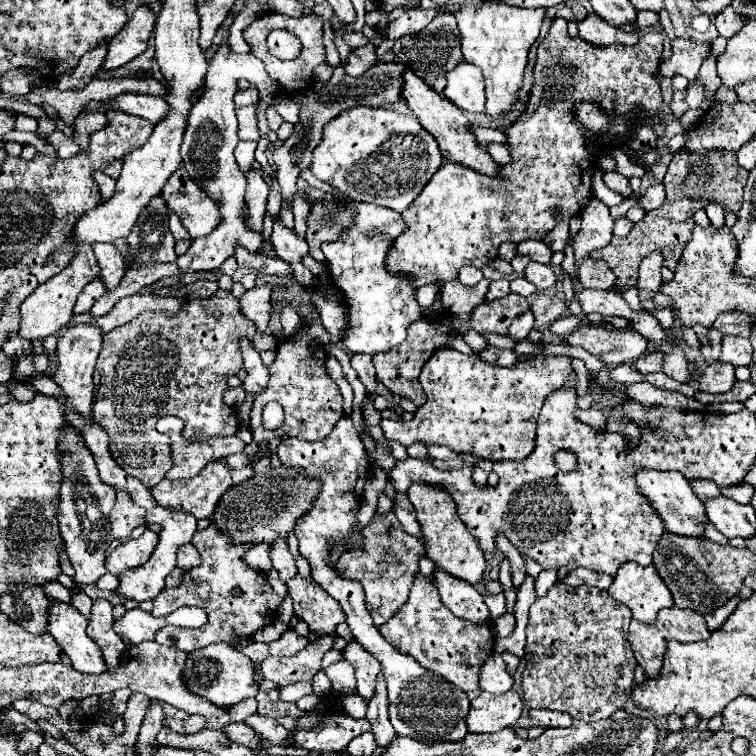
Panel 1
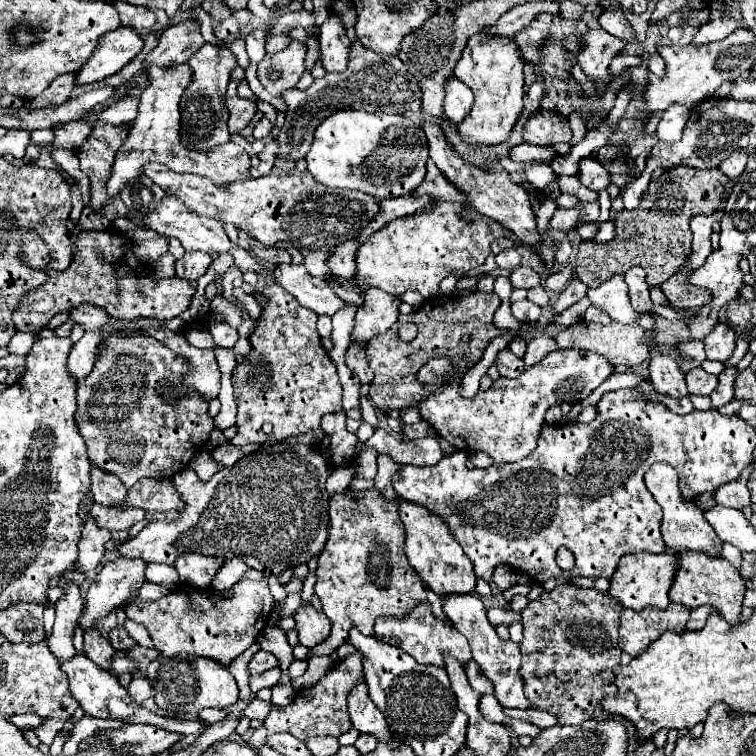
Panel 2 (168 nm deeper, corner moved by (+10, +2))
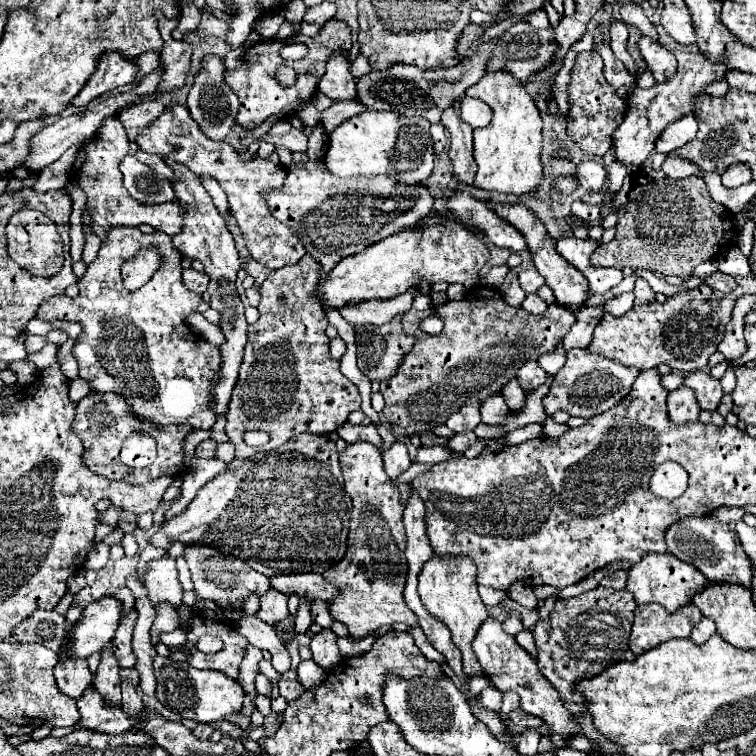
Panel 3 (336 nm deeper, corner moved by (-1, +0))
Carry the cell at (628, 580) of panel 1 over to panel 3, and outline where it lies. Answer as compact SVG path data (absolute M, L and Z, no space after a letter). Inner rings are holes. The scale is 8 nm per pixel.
M670 552L666 554L648 554L640 562L636 562L628 572L628 586L626 590L634 594L634 600L638 606L656 602L668 612L674 612L676 608L682 608L692 602L692 596L702 592L702 588L708 586L708 580L702 576L700 570L694 566L678 560Z

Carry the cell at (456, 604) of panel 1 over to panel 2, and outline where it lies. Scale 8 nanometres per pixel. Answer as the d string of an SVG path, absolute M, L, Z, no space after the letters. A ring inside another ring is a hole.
M445 594L443 600L443 612L453 622L453 626L469 640L473 650L473 660L481 666L483 674L493 682L495 686L495 698L501 702L501 706L507 708L527 708L527 698L523 694L523 682L519 676L519 646L513 642L501 642L495 628L487 620L487 610L477 594Z

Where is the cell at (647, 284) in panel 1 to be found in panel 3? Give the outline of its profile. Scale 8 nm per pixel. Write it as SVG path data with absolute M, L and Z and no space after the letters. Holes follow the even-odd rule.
M643 278L636 280L636 286L634 286L633 294L636 296L634 304L640 306L640 304L652 304L656 300L656 294L654 290L650 288L648 282Z

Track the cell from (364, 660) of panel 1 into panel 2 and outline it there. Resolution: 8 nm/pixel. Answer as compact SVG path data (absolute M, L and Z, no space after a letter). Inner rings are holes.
M363 678L349 692L347 706L349 706L351 724L359 732L375 734L379 740L389 740L391 738L387 722L385 722L385 716L383 716L381 710L377 710L377 706L369 698L369 690L367 690L367 684L365 684Z

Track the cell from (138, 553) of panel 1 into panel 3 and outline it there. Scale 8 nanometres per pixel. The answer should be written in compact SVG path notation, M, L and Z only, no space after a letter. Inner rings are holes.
M304 432L304 434L300 434L300 436L294 436L294 438L288 440L286 444L282 444L282 446L278 448L276 454L272 454L272 452L268 452L268 454L266 454L266 452L258 452L256 456L252 456L252 458L248 458L248 460L236 460L236 458L234 458L232 464L230 464L224 472L220 472L214 480L206 482L206 484L200 488L200 492L198 492L196 498L190 502L190 506L188 506L188 510L186 510L184 514L174 516L174 518L170 518L168 522L164 522L164 524L160 526L160 530L150 538L150 544L158 546L158 548L164 548L164 550L170 548L170 542L172 542L172 540L180 540L180 542L184 542L186 546L188 546L188 544L208 544L208 546L212 546L212 548L220 548L220 552L228 552L228 554L234 554L234 556L244 558L246 562L250 562L250 566L252 566L254 570L262 572L264 576L288 574L288 562L300 562L300 560L306 562L306 566L296 568L296 570L290 570L290 572L318 572L318 574L322 574L322 572L326 572L330 566L334 566L336 562L340 562L340 560L344 558L344 554L346 554L348 520L350 520L348 508L350 508L350 496L348 496L346 490L344 490L342 472L340 472L340 464L338 464L338 450L336 450L334 442L328 440L328 436L316 436L316 434Z

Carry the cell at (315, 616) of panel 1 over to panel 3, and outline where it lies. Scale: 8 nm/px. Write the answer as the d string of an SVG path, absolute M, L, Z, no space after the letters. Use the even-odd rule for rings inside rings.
M322 630L310 642L312 660L320 668L324 668L324 670L330 670L332 666L336 666L342 660L340 650L338 650L338 644L336 644L336 638L338 636L332 630Z

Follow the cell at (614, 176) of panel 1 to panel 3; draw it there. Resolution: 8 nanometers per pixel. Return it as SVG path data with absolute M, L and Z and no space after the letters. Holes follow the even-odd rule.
M582 162L576 170L576 178L582 188L596 192L606 182L606 170L600 162Z

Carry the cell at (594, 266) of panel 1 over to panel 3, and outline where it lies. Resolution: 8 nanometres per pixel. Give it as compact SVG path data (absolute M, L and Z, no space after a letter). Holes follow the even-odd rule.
M484 286L468 290L460 302L444 302L438 306L430 306L424 312L414 308L408 310L402 316L402 326L404 332L410 332L416 338L416 344L412 352L404 358L404 364L400 364L396 376L380 382L380 392L386 400L386 406L382 410L384 420L394 428L402 428L406 436L422 434L434 430L440 424L446 424L448 416L466 404L466 398L474 396L480 402L484 402L488 396L500 392L504 384L516 378L520 364L528 360L538 360L540 354L552 352L570 332L574 322L576 322L576 312L564 312L564 308L556 308L556 304L552 304L542 316L532 316L524 312L524 308L508 306L496 290ZM430 314L438 316L444 322L444 330L438 336L428 336L420 330L420 320Z

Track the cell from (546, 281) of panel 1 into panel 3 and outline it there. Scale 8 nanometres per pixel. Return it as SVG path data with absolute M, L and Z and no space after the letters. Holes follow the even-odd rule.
M520 270L518 276L520 276L520 286L524 292L536 292L540 286L546 284L542 274L536 270Z

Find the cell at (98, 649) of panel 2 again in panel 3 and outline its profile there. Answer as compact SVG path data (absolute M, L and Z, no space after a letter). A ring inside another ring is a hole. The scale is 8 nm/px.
M110 650L102 652L102 662L98 666L98 672L94 674L94 682L92 686L96 688L96 692L100 692L100 696L104 698L106 704L110 706L122 706L122 696L120 696L120 676L118 676L120 668L116 664L116 658L112 656Z

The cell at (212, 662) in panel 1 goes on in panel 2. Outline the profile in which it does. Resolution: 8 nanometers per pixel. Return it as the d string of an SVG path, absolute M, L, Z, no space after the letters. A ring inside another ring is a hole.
M177 654L173 658L161 656L149 664L149 682L155 690L155 704L171 714L195 714L201 708L225 708L237 702L239 686L227 666L213 658Z

